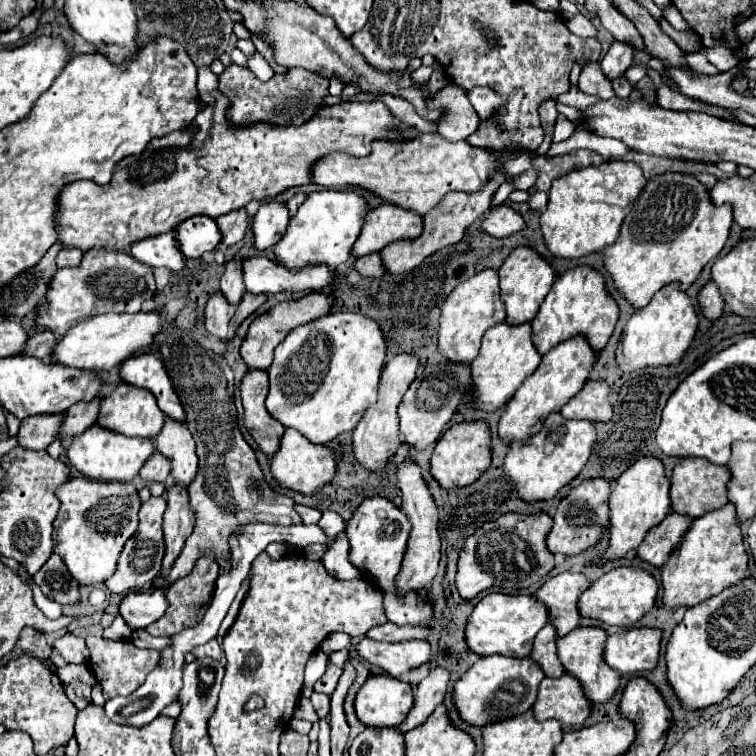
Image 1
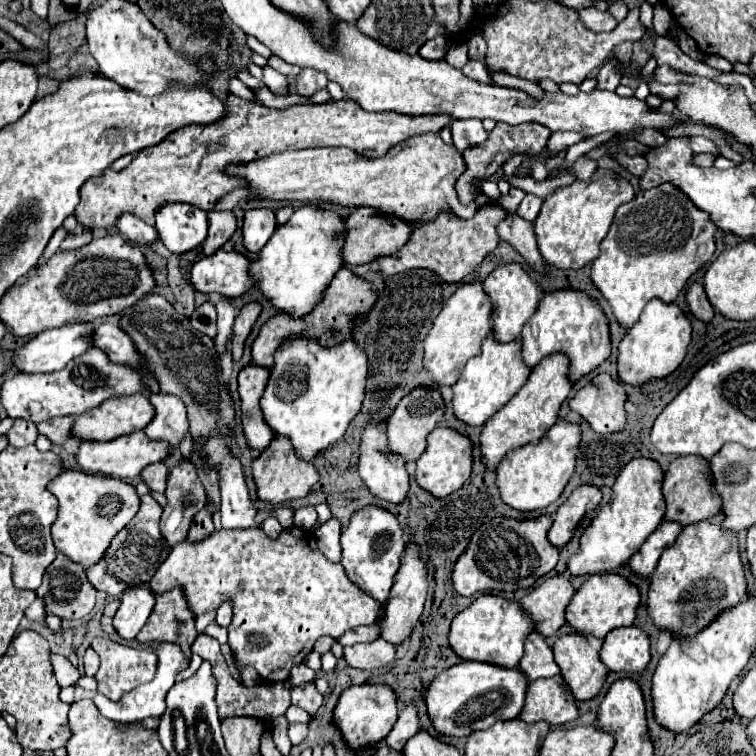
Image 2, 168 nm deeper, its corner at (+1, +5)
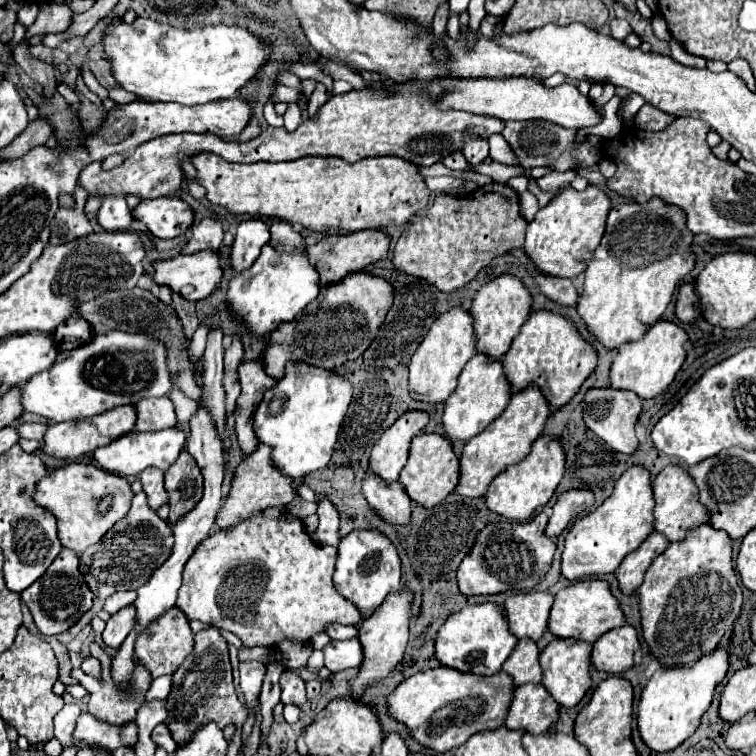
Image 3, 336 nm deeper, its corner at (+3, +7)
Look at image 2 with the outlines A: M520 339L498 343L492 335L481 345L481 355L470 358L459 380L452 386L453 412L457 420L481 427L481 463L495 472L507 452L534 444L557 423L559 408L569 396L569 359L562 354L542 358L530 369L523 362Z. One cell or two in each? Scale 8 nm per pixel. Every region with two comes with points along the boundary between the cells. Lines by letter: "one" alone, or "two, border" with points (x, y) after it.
A: two, border (531, 369), (526, 380), (518, 390), (481, 427)

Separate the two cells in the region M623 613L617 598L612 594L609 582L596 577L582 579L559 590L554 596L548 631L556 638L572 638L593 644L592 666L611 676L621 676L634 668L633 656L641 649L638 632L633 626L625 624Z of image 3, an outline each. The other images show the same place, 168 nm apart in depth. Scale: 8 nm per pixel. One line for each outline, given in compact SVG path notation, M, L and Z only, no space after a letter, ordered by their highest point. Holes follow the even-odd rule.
M596 577L582 579L582 581L576 581L559 590L554 596L548 631L556 638L572 638L593 644L608 630L625 625L626 619L623 613L617 598L612 594L609 582Z
M625 624L608 630L593 643L592 666L612 675L622 675L634 668L634 655L641 646L637 630Z

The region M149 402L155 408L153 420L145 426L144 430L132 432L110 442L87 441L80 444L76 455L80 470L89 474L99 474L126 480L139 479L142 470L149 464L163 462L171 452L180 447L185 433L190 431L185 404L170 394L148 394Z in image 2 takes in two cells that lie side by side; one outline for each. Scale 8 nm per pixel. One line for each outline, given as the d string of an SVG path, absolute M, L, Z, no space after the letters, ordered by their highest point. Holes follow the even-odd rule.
M148 394L149 402L155 408L153 420L145 426L144 431L150 440L164 440L173 452L180 447L185 433L190 431L185 404L170 394Z
M138 430L120 438L115 438L115 440L110 440L110 442L82 442L76 459L80 470L89 474L136 480L139 479L146 466L163 462L170 455L170 445L166 441L150 440L144 430Z

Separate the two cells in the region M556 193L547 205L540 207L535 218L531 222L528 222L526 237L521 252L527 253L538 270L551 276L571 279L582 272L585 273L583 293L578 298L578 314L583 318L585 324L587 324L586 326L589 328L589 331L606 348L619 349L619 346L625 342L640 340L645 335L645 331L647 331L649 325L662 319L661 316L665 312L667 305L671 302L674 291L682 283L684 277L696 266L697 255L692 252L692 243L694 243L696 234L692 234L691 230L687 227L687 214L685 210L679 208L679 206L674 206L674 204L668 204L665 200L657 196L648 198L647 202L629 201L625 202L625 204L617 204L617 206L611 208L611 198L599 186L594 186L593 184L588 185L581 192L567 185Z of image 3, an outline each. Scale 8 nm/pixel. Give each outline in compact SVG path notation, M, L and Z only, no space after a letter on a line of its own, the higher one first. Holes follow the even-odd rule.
M593 184L581 192L570 185L556 192L547 205L540 207L535 218L528 222L526 237L521 252L527 253L535 267L543 273L562 278L574 278L584 272L587 261L593 257L595 250L606 230L606 220L611 210L611 198L599 186Z
M657 196L648 198L647 202L629 201L611 208L599 247L586 263L585 285L577 305L589 331L606 348L619 349L625 342L640 340L649 325L662 319L674 291L696 266L697 255L692 252L695 235L687 227L685 210Z

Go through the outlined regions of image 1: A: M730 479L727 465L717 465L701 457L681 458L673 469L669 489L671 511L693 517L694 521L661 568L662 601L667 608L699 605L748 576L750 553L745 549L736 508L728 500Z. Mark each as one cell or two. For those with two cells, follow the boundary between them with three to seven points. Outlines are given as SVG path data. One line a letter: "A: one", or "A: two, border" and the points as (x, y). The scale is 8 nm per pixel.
A: two, border (728, 503), (726, 502), (719, 508), (714, 508), (694, 518)

